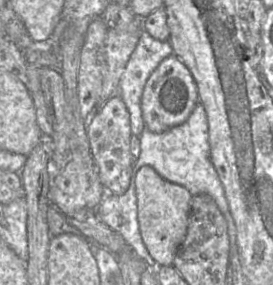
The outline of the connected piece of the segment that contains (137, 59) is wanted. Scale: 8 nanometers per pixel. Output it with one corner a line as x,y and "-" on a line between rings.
141,31
138,43
121,75
118,89
130,114
133,135
140,136
146,127
141,107
145,84
158,65
173,54
169,40
159,41
148,32

